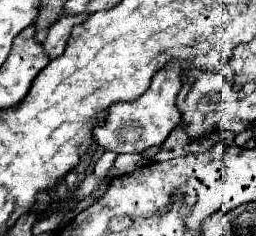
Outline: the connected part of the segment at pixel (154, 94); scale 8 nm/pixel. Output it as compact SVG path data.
M171 60L165 68L161 68L145 94L141 94L133 102L117 102L107 108L105 122L93 128L93 138L105 150L123 154L123 152L143 152L151 146L161 146L169 132L181 124L181 112L175 106L175 98L181 90L181 64Z

